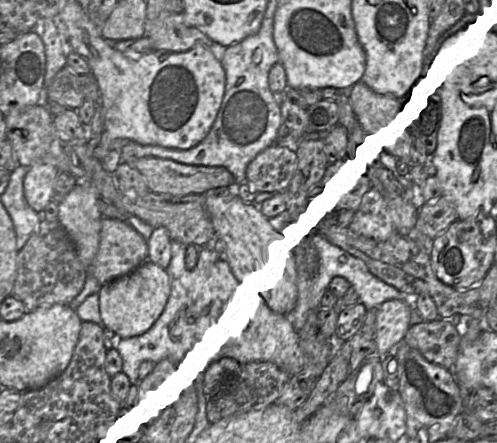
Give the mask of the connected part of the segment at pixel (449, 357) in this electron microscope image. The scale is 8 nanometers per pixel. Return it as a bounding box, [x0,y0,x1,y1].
[403,318,460,367]

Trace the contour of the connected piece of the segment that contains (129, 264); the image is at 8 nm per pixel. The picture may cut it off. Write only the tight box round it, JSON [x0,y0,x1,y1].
[89,218,148,285]

